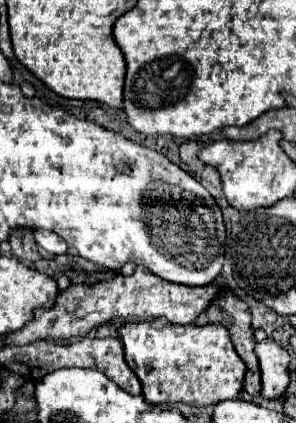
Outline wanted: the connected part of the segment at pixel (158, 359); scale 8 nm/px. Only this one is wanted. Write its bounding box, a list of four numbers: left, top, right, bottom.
[119,319,245,407]

